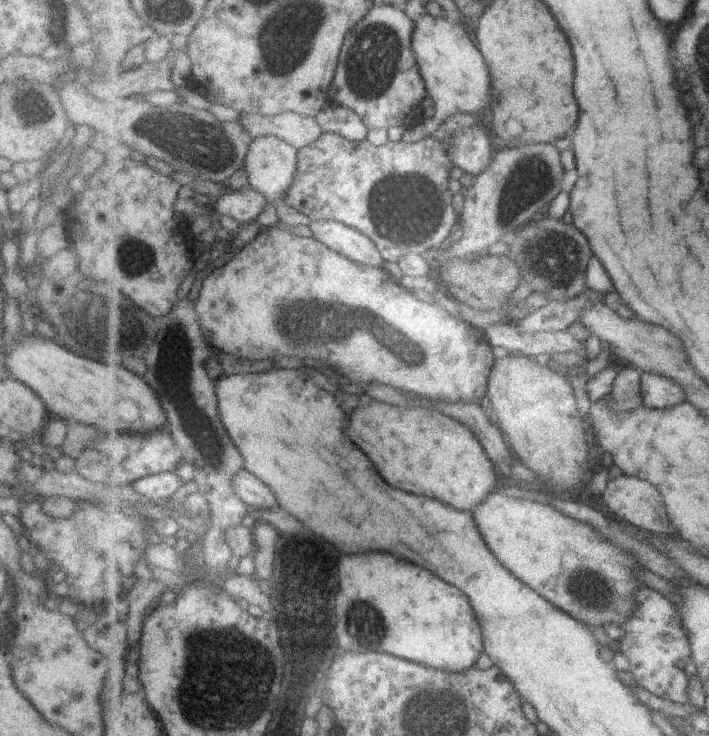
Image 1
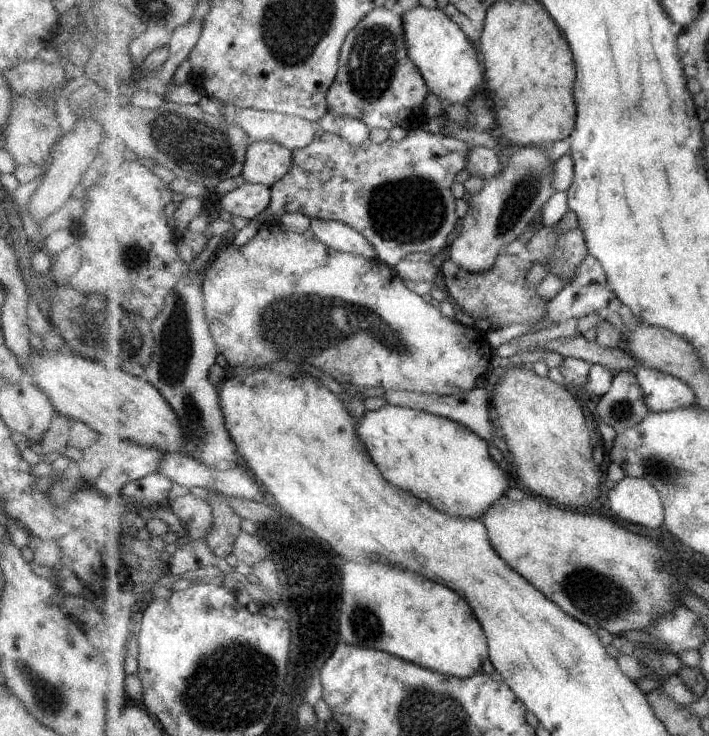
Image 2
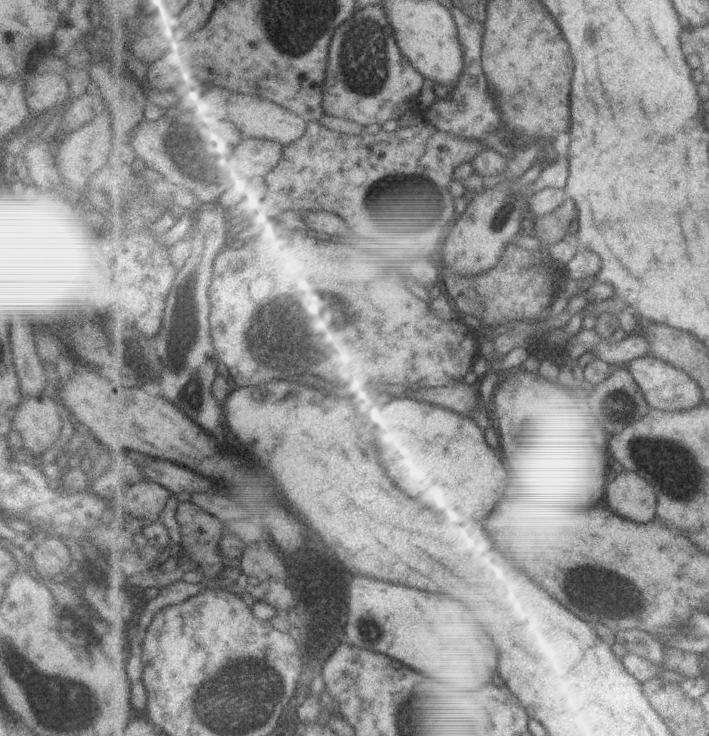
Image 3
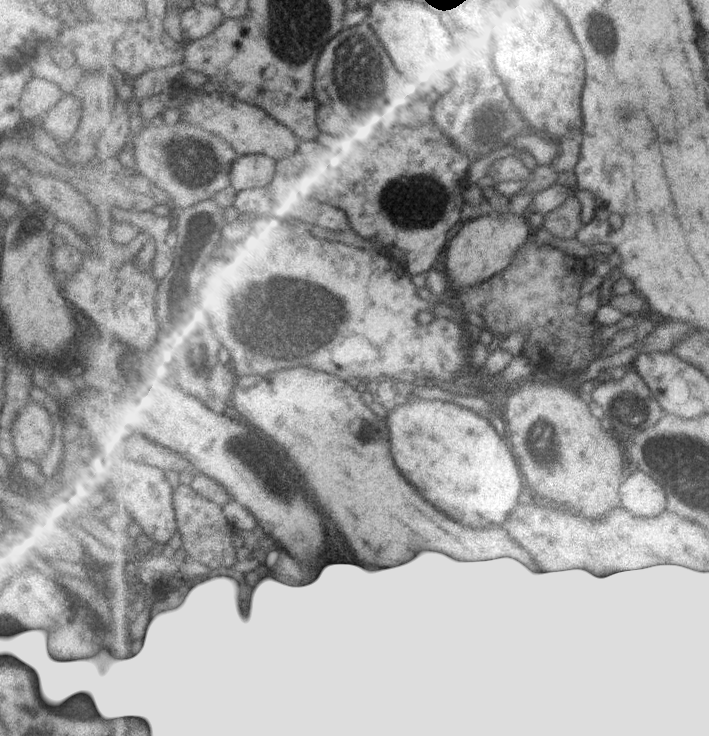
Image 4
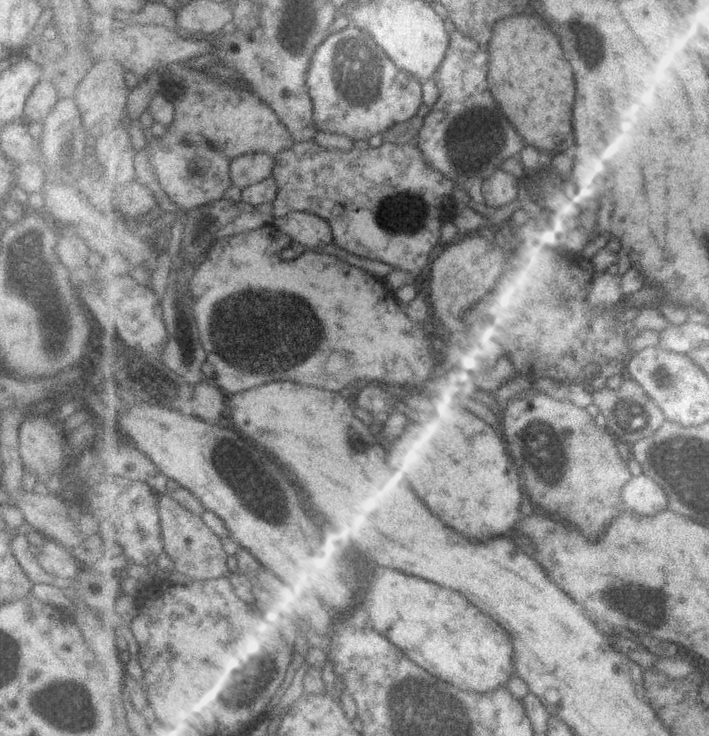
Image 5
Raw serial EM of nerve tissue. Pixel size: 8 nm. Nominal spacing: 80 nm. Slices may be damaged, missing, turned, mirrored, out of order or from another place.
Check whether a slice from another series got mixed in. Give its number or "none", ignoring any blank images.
none

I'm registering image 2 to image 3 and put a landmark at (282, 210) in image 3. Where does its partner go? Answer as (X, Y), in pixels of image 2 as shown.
(288, 216)

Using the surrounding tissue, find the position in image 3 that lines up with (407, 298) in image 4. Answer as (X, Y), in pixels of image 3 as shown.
(396, 299)

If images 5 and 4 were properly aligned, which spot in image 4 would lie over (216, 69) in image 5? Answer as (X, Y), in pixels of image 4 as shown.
(214, 71)

